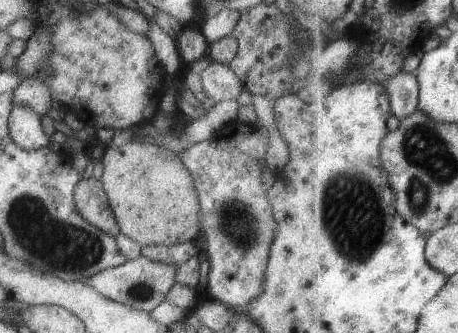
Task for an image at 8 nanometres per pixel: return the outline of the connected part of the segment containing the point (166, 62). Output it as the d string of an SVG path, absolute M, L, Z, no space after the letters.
M152 18L148 19L148 31L145 35L153 47L156 59L169 77L177 76L182 60L178 55L175 41L163 33Z

